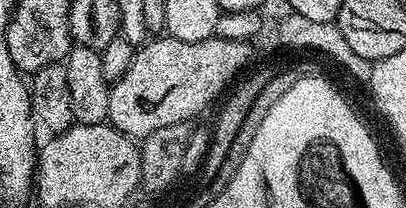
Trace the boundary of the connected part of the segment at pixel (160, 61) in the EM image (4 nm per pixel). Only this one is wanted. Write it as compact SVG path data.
M166 34L143 43L135 51L132 66L128 66L120 79L113 81L108 102L109 123L125 136L145 138L151 136L157 128L193 121L193 116L200 115L214 99L217 101L231 87L232 81L243 71L241 68L250 60L250 47L247 41L221 40L216 35L204 42L180 42Z

